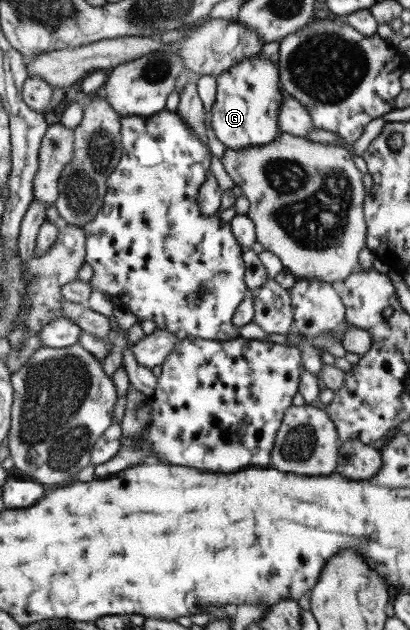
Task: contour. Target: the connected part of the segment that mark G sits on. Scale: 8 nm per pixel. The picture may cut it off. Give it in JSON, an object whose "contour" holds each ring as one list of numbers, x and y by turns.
{"contour":[[255,55,223,72,217,77,218,90,212,108,212,127,217,138,228,146,241,150,263,146,282,134,280,114,284,93,279,78,279,60,273,61,263,55]]}

